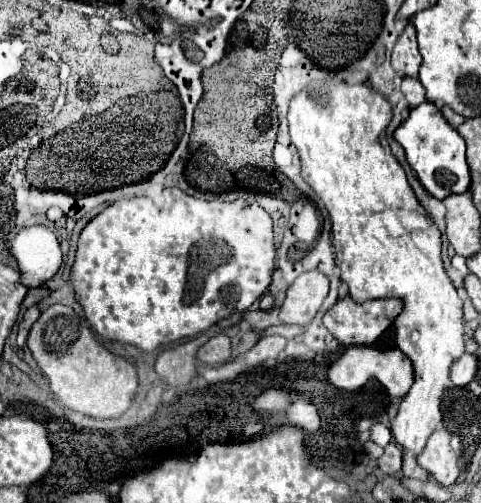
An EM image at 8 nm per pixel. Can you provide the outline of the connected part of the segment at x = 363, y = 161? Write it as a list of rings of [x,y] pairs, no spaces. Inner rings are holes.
[[[325,83],[319,89],[307,87],[297,93],[289,103],[289,133],[291,141],[301,157],[301,177],[323,199],[331,215],[331,239],[337,249],[335,263],[341,269],[341,279],[349,285],[349,293],[355,301],[401,297],[405,301],[403,313],[397,317],[397,345],[413,361],[415,383],[411,391],[401,399],[397,415],[391,419],[391,433],[397,445],[403,449],[403,477],[427,479],[429,473],[419,467],[417,455],[423,451],[429,435],[441,421],[441,401],[449,387],[449,367],[463,355],[465,327],[463,327],[463,303],[447,277],[441,261],[441,233],[423,205],[417,201],[413,189],[407,183],[405,171],[389,149],[385,127],[393,117],[389,101],[375,93],[367,85]]]

